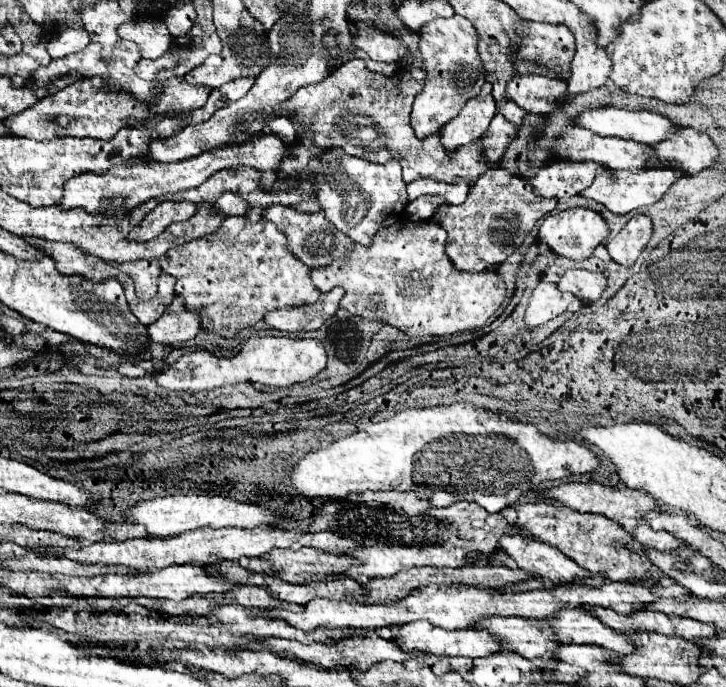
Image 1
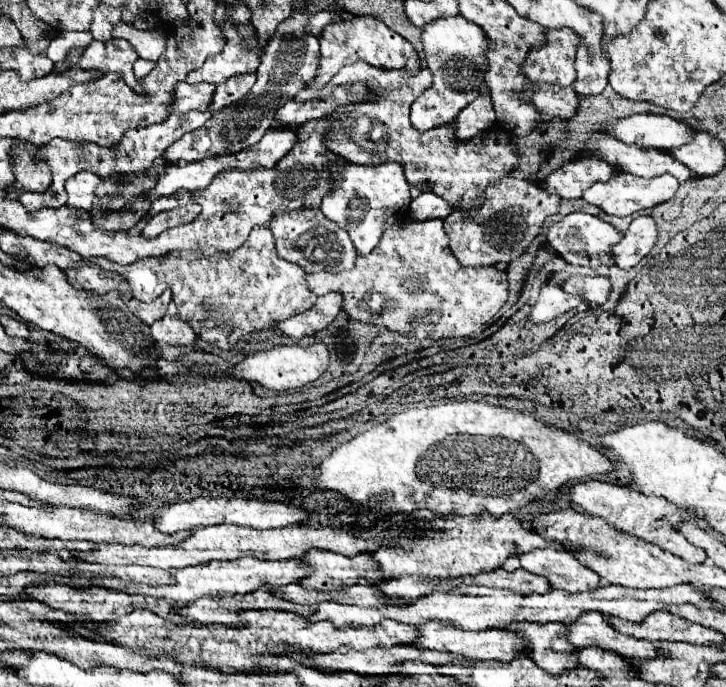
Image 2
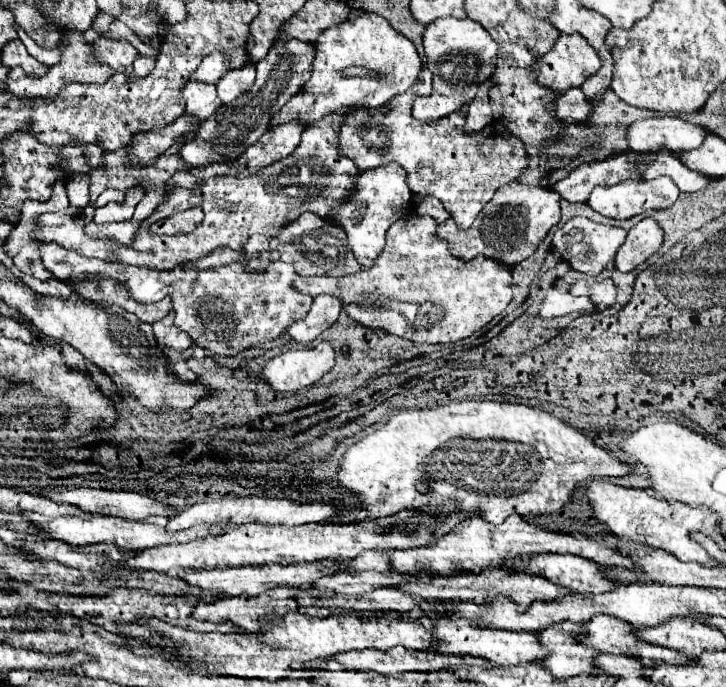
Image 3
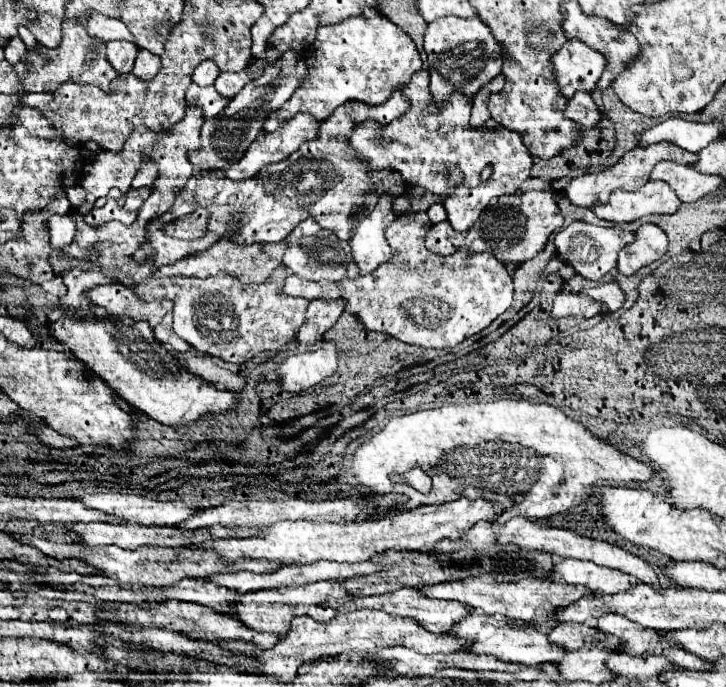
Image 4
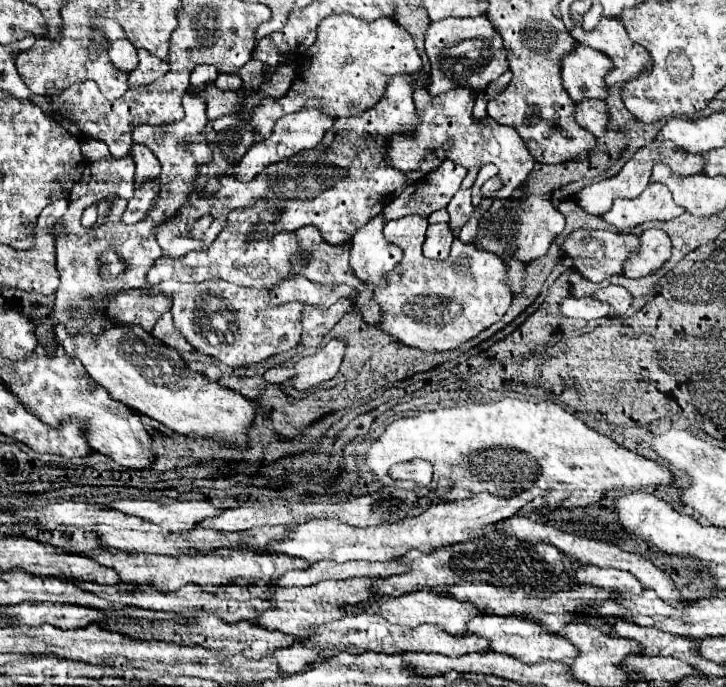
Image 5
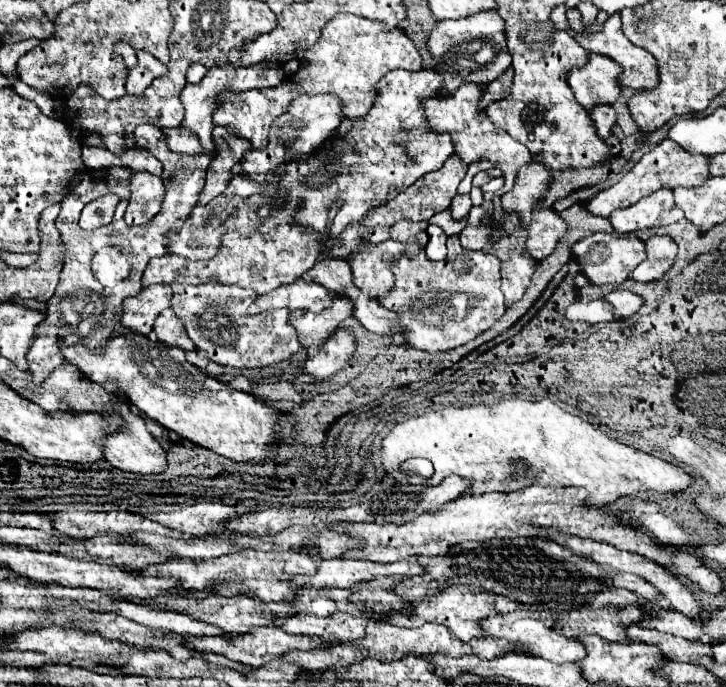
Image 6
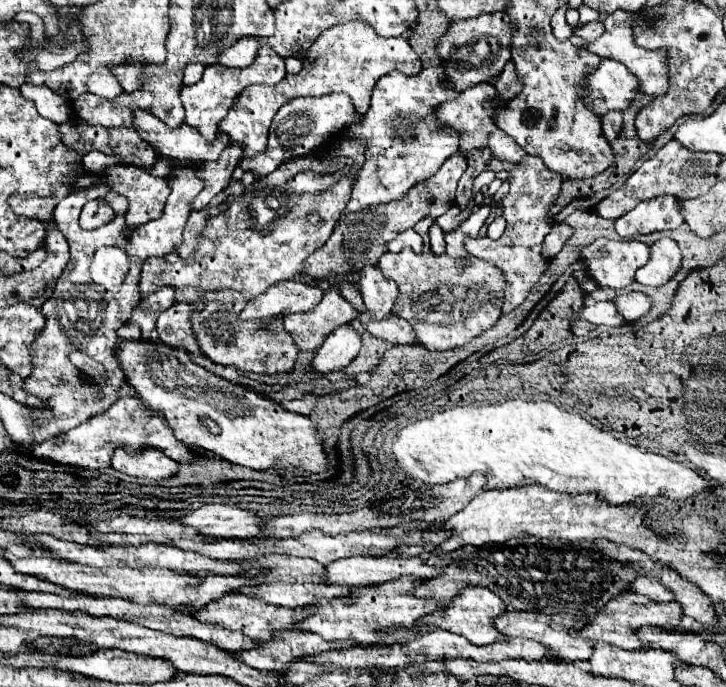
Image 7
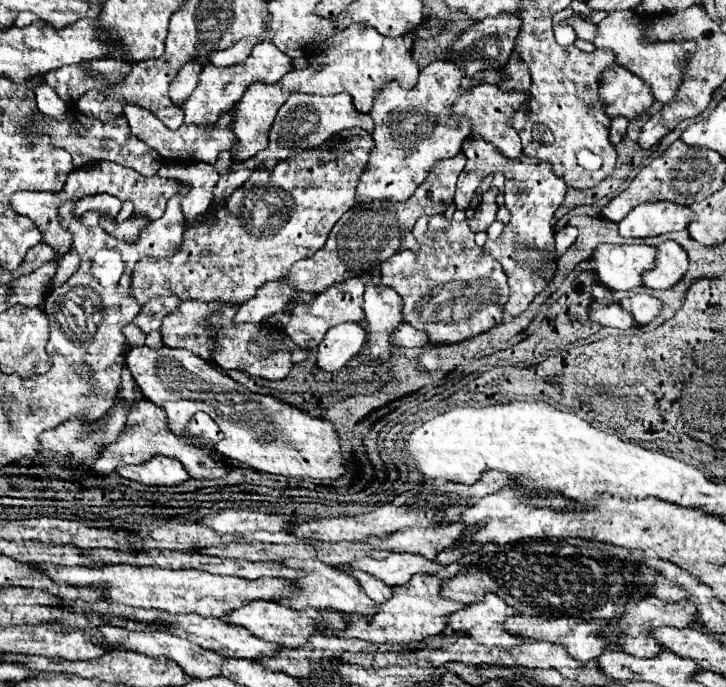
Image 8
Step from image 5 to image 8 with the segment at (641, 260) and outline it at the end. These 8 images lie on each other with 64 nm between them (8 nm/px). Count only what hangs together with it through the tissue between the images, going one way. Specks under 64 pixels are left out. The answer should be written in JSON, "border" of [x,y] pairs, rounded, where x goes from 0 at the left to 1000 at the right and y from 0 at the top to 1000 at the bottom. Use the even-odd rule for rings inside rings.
{"border":[[[917,349],[904,358],[904,381],[898,393],[884,399],[884,410],[893,419],[923,419],[928,416],[948,393],[948,373],[942,361],[928,352]]]}

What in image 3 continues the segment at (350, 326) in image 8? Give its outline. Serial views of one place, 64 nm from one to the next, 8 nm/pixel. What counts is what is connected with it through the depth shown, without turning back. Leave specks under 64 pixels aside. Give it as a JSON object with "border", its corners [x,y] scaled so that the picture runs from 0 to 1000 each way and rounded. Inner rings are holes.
{"border":[[[441,498],[433,507],[397,509],[366,524],[355,541],[355,550],[386,571],[416,568],[438,556],[457,533],[460,509],[452,498]]]}

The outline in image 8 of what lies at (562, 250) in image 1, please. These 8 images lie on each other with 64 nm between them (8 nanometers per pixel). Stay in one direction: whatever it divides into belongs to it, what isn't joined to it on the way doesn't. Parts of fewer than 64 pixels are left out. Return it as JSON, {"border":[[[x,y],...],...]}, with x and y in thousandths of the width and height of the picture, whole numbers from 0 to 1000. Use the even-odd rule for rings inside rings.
{"border":[[[824,355],[815,367],[824,410],[840,422],[882,416],[882,399],[898,390],[904,361],[890,355]]]}

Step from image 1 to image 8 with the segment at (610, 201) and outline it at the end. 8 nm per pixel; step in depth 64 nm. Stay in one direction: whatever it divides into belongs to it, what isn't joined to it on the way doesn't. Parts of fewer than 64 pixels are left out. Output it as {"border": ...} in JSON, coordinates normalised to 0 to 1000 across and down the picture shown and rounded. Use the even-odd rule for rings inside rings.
{"border":[[[920,291],[887,294],[851,323],[851,335],[860,346],[890,346],[942,335],[948,320],[953,320],[953,309],[945,300]]]}

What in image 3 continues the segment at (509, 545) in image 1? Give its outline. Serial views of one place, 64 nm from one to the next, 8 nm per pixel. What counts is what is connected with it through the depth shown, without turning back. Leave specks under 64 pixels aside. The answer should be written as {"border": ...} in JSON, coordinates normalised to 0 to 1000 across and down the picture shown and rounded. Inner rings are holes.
{"border":[[[733,806],[725,821],[725,830],[730,836],[755,841],[766,853],[799,865],[826,865],[848,853],[826,833],[826,824],[821,824],[815,815],[791,806]]]}

